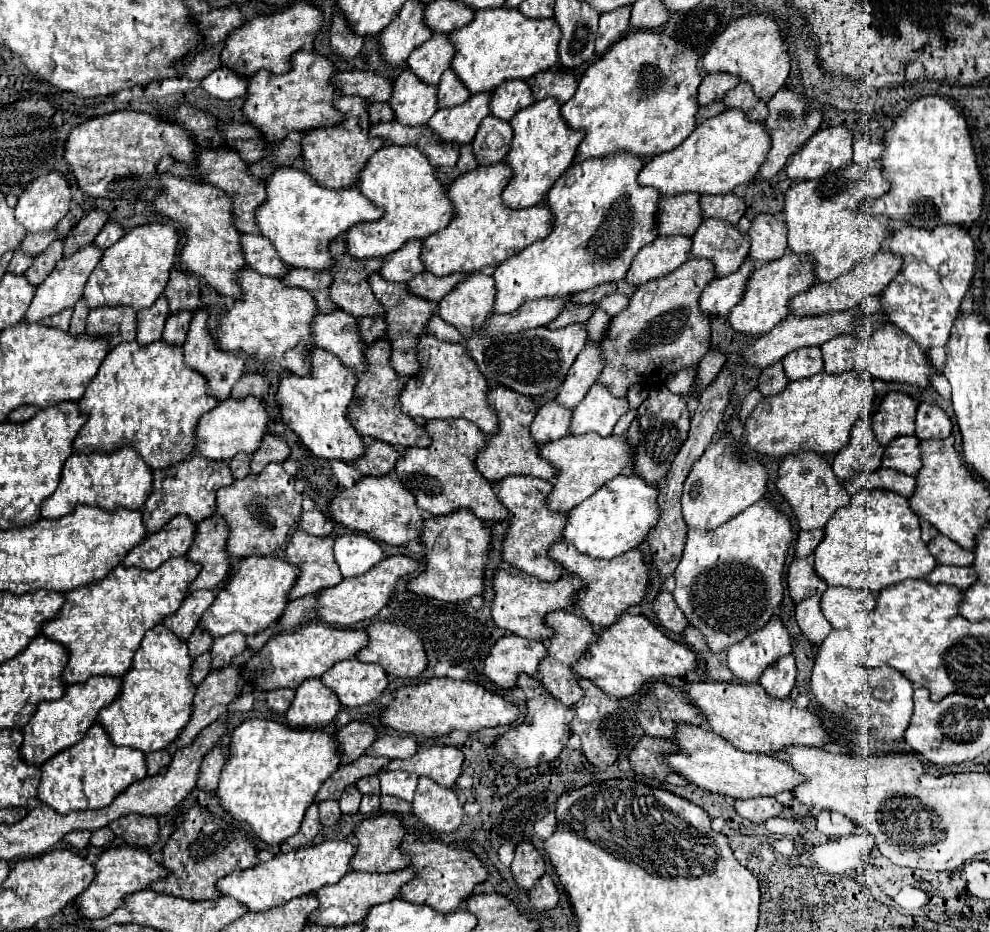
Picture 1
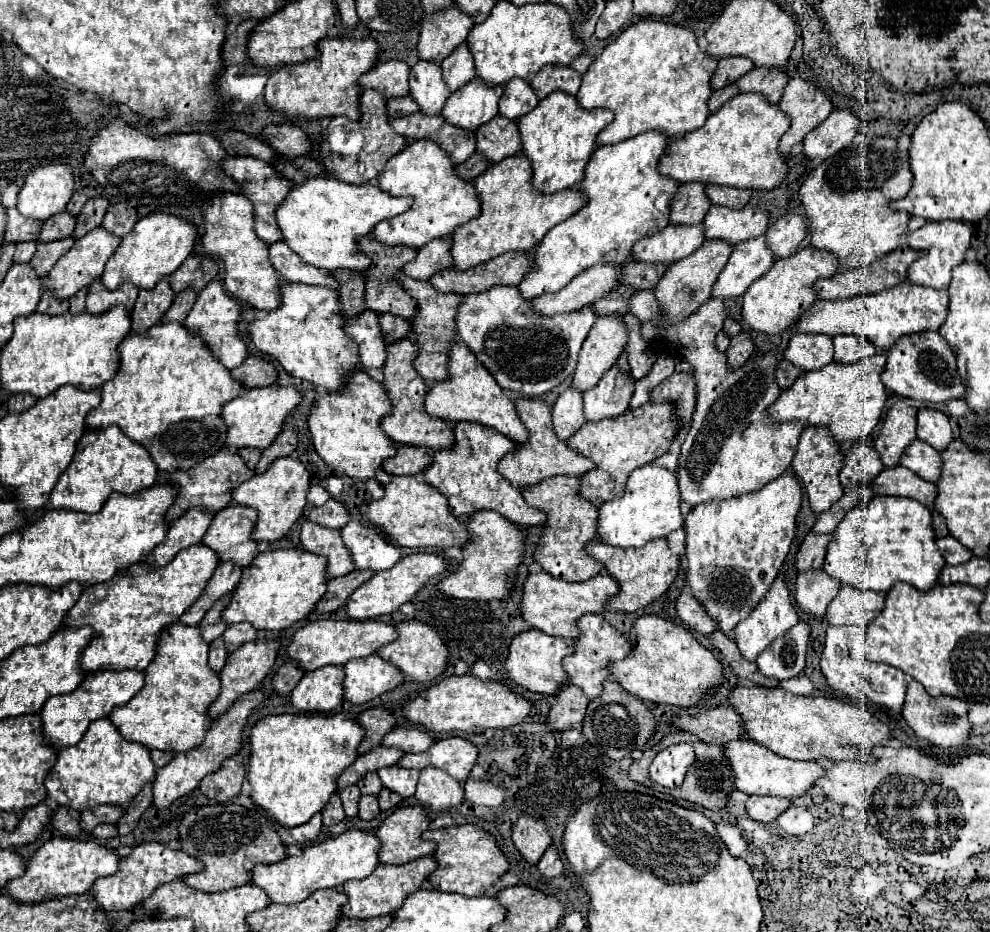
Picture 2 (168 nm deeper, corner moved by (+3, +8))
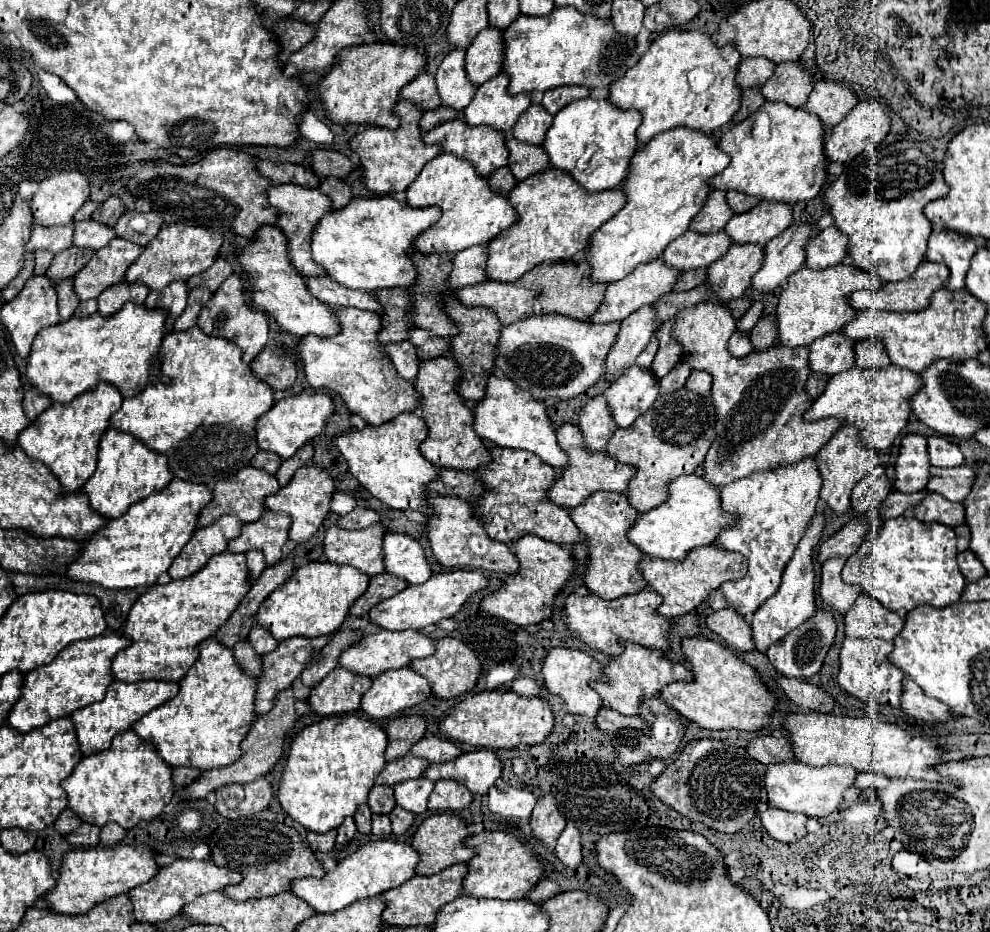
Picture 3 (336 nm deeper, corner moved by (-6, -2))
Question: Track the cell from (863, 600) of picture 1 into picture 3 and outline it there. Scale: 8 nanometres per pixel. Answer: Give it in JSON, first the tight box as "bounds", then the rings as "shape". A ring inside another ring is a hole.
{"bounds":[845,592,903,640],"shape":[[[861,592],[855,604],[845,612],[845,636],[849,638],[881,638],[893,640],[903,630],[903,618],[897,612],[889,612],[873,596]]]}

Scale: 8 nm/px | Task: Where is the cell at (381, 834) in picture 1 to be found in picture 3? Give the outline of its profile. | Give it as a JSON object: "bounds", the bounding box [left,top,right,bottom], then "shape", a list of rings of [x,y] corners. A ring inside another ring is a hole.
{"bounds":[411,812,473,876],"shape":[[[447,812],[445,814],[433,814],[433,816],[429,816],[417,828],[417,832],[411,838],[411,846],[417,848],[417,854],[419,854],[419,864],[415,868],[415,874],[429,876],[429,874],[441,872],[447,866],[461,864],[461,862],[469,862],[473,858],[473,850],[463,846],[463,840],[467,836],[469,836],[467,834],[467,826],[465,826],[465,822],[459,816],[447,814]]]}

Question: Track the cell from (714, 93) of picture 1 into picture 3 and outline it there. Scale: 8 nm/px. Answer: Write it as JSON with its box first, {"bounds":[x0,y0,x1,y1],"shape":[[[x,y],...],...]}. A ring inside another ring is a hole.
{"bounds":[735,58,775,90],"shape":[[[761,58],[741,60],[737,76],[735,76],[735,82],[737,82],[737,86],[741,90],[745,90],[745,88],[757,88],[757,86],[765,84],[765,80],[769,80],[769,76],[773,74],[771,68],[775,68],[775,64],[771,66],[769,60],[761,60]]]}

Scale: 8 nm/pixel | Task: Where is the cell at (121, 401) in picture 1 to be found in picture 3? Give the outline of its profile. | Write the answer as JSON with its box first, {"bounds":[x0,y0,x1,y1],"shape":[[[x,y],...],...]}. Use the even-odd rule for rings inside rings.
{"bounds":[109,326,275,488],"shape":[[[195,326],[185,332],[171,332],[163,338],[159,370],[163,380],[157,378],[155,382],[149,382],[137,396],[125,398],[121,408],[111,416],[109,426],[125,430],[141,440],[147,448],[165,454],[173,476],[187,482],[213,488],[217,480],[233,476],[237,468],[247,466],[249,460],[259,452],[255,444],[255,420],[273,406],[275,394],[265,382],[251,376],[251,368],[241,362],[241,350],[233,346],[231,340],[207,336]]]}

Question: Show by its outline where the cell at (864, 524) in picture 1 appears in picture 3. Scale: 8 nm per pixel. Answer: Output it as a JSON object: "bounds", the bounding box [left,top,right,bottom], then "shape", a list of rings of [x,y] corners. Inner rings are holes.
{"bounds":[841,516,965,612],"shape":[[[907,516],[891,518],[847,558],[841,578],[845,584],[861,586],[863,592],[893,612],[909,612],[921,604],[945,608],[957,602],[965,588],[965,578],[955,562],[955,544],[955,532],[945,524],[921,522]]]}

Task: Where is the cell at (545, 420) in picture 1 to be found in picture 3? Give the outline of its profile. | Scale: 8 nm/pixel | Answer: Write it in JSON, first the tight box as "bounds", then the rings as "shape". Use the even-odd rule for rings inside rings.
{"bounds":[579,396,617,450],"shape":[[[603,396],[591,398],[579,412],[579,430],[583,434],[585,446],[591,450],[603,450],[609,436],[617,428],[609,416]]]}

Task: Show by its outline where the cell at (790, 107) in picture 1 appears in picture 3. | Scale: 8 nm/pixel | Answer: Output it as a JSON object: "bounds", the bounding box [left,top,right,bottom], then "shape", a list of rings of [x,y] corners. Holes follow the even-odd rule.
{"bounds":[803,82,857,130],"shape":[[[817,82],[803,110],[819,116],[823,128],[829,130],[835,124],[839,124],[855,104],[857,104],[857,98],[847,86],[841,86],[835,82]]]}

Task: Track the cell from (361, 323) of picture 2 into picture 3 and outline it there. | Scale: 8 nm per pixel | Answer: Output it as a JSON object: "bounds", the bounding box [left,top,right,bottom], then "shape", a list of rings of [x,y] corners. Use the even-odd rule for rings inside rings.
{"bounds":[383,340,417,380],"shape":[[[403,340],[403,342],[391,342],[383,346],[383,352],[389,356],[389,360],[393,362],[393,366],[397,368],[397,374],[405,380],[413,380],[417,374],[417,354],[411,342]]]}

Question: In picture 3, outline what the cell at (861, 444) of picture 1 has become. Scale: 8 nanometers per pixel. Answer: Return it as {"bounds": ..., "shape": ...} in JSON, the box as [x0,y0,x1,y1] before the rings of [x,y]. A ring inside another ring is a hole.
{"bounds":[851,474,891,514],"shape":[[[865,474],[859,484],[853,488],[853,494],[851,494],[851,506],[853,506],[853,512],[859,514],[859,512],[867,512],[867,510],[873,510],[877,508],[885,496],[891,492],[891,480],[883,474]]]}

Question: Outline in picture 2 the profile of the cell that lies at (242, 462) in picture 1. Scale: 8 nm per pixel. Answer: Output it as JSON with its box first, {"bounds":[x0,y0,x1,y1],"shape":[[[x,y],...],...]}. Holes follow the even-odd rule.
{"bounds":[238,448,262,470],"shape":[[[240,448],[240,450],[238,450],[238,454],[244,458],[246,466],[254,470],[254,468],[256,468],[256,464],[258,464],[258,460],[260,460],[262,450],[256,450],[256,448]]]}

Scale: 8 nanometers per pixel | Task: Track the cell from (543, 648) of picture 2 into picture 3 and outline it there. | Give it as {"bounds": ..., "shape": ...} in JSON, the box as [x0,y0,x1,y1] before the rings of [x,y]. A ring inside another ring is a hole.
{"bounds":[541,648,603,718],"shape":[[[551,648],[547,652],[547,656],[543,658],[541,674],[543,674],[547,692],[561,696],[571,714],[583,714],[583,716],[593,718],[597,714],[597,708],[603,706],[601,698],[597,698],[597,692],[593,692],[593,688],[589,688],[589,680],[601,676],[601,664],[587,652],[573,650],[573,648]]]}

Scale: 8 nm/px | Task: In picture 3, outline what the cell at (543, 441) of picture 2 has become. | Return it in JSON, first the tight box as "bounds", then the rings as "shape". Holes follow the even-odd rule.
{"bounds":[547,422,633,508],"shape":[[[563,422],[555,430],[555,436],[557,436],[557,444],[567,454],[569,464],[557,470],[559,476],[553,482],[553,488],[549,486],[549,490],[547,490],[547,498],[551,502],[555,502],[559,506],[565,506],[565,508],[573,508],[573,506],[581,504],[581,500],[585,500],[585,496],[589,496],[589,492],[595,492],[595,490],[625,492],[627,480],[633,474],[633,468],[613,460],[611,456],[605,456],[605,452],[591,452],[589,448],[585,448],[585,442],[581,440],[579,428],[575,424],[571,424],[571,422]]]}

